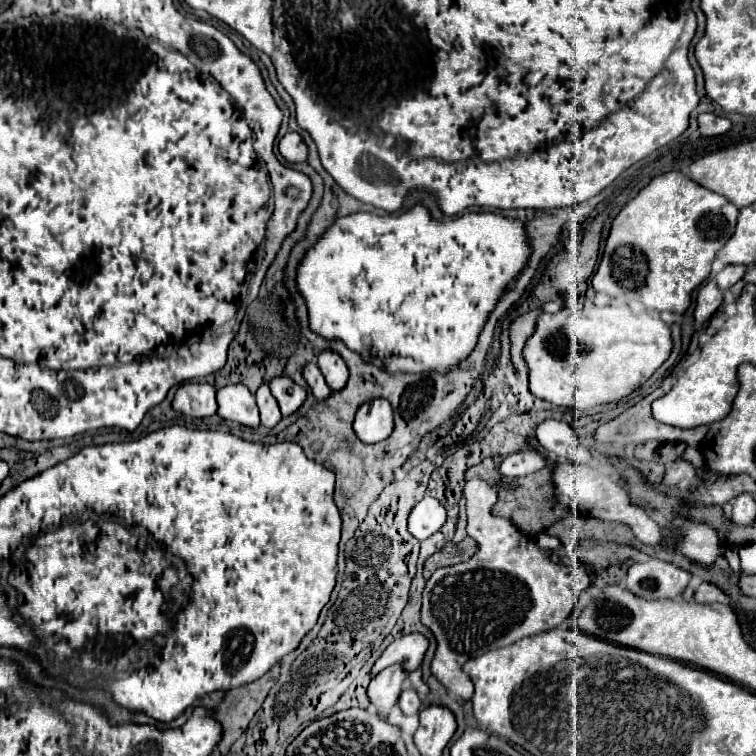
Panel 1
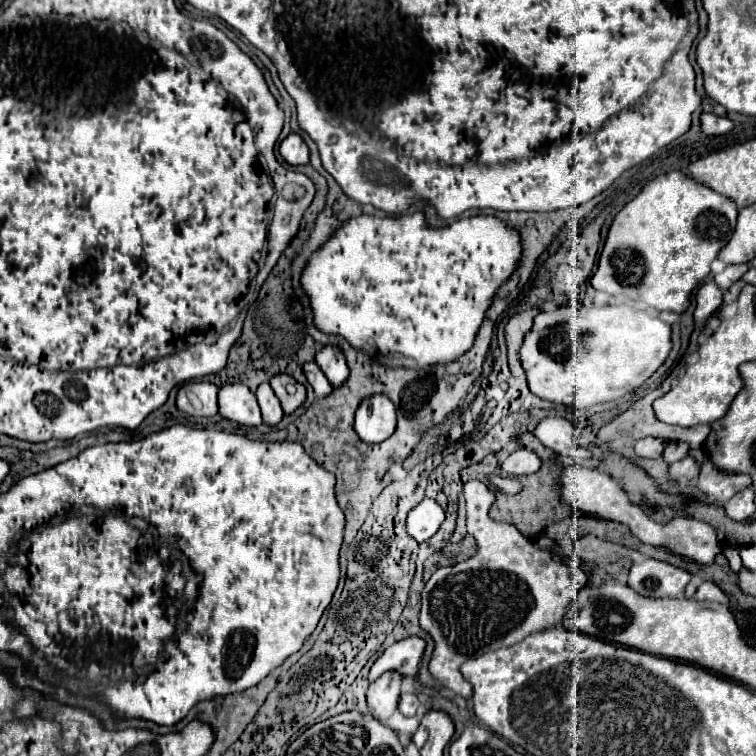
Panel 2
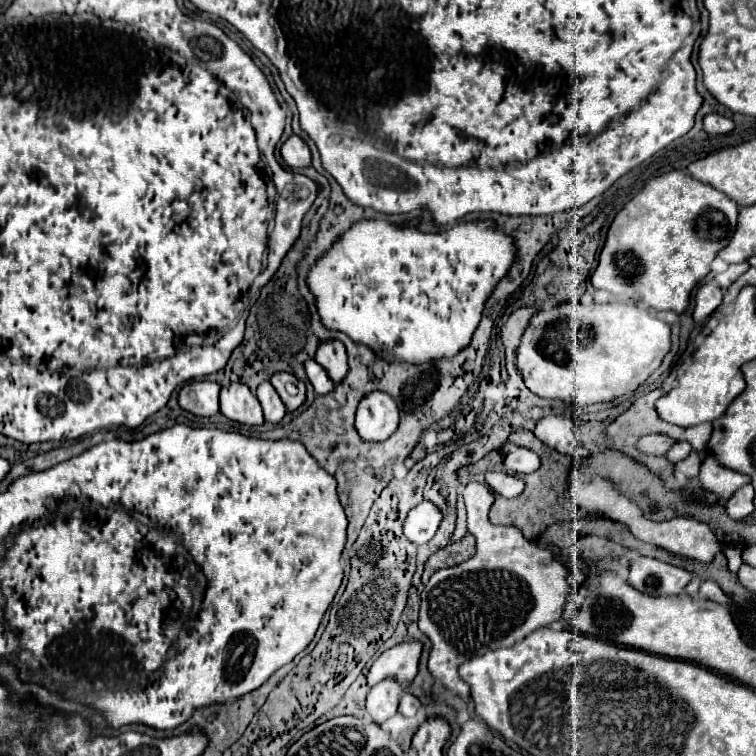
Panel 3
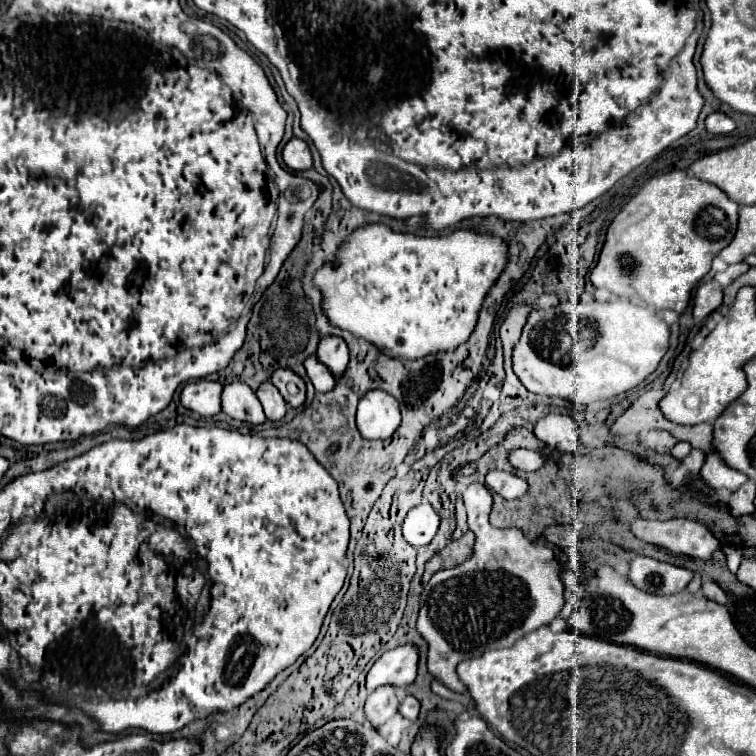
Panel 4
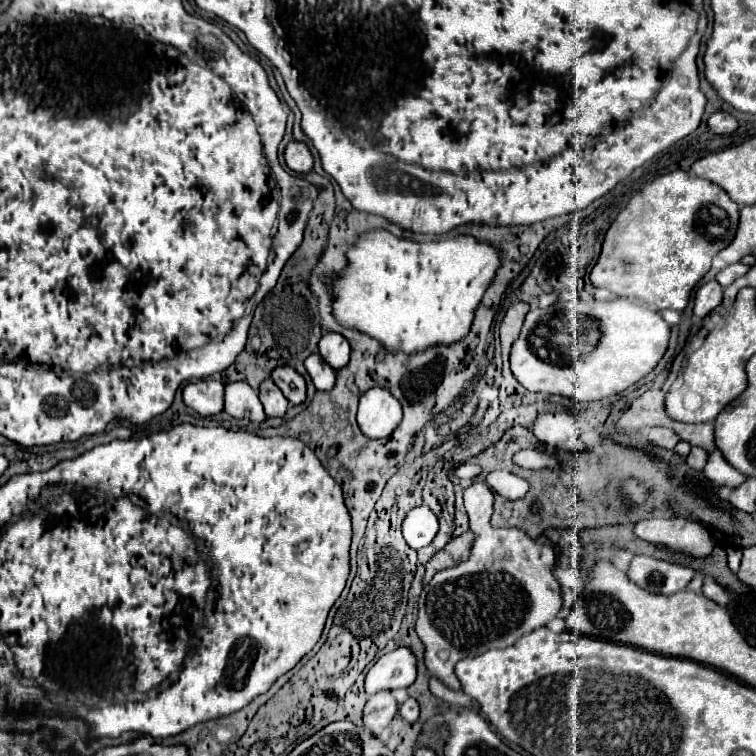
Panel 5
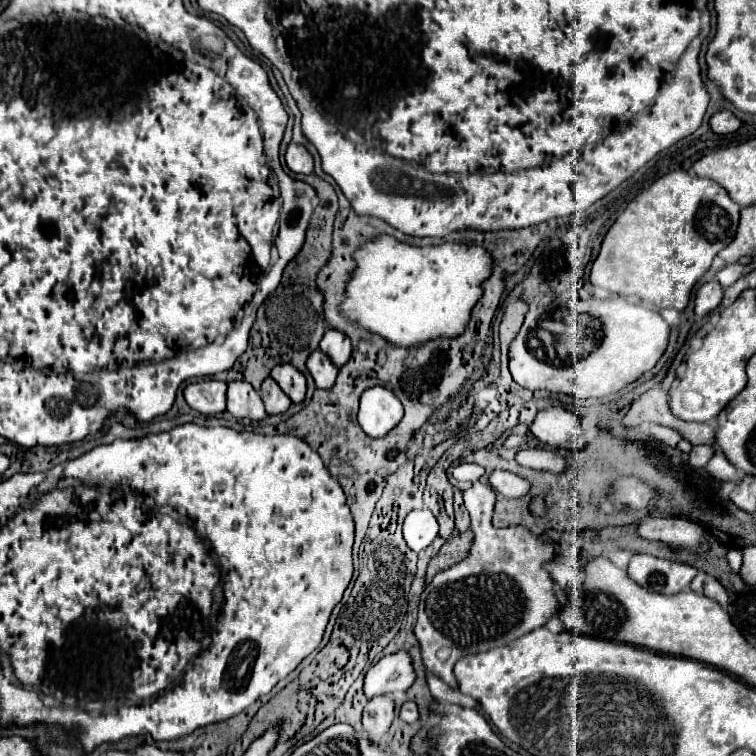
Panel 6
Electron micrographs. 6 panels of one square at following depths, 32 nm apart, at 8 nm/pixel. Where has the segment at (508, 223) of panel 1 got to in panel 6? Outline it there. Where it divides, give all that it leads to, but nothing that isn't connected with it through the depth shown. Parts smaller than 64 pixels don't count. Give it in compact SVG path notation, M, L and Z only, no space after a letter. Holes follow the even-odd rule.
M380 236L354 252L358 268L348 284L340 310L348 320L384 336L388 342L410 346L434 336L460 336L470 308L480 300L480 284L488 278L492 258L480 246L440 244L416 248Z

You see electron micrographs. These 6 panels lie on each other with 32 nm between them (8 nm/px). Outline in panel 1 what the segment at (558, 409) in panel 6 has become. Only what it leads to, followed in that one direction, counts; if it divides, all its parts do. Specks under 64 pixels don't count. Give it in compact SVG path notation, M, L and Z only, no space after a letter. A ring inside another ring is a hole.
M544 420L536 428L536 438L556 458L566 458L574 464L586 464L592 458L592 454L578 444L576 434L566 420Z

